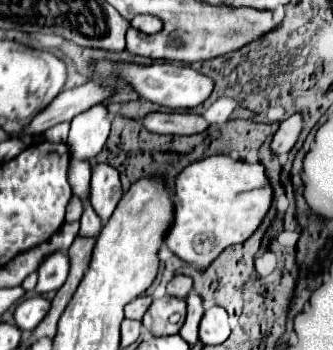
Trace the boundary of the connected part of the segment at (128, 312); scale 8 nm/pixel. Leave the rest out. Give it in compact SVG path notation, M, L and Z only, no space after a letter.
M141 295L137 299L133 299L127 307L125 307L125 317L127 319L143 319L145 311L149 309L149 305L153 303L153 297L149 295Z

